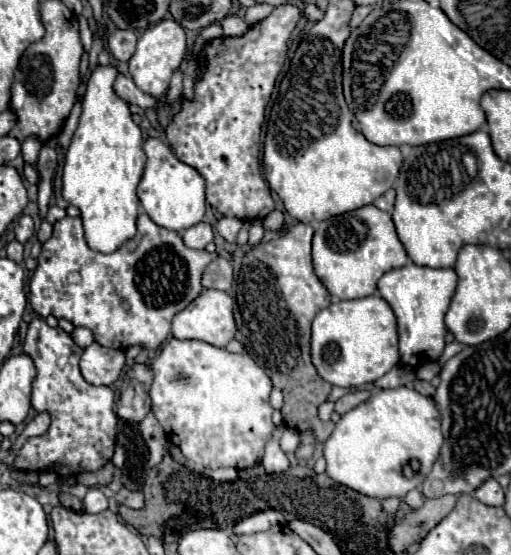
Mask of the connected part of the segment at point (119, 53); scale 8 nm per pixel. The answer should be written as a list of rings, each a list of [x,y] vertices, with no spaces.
[[[116,29],[108,39],[108,49],[118,61],[128,61],[136,51],[136,35],[128,29]]]

